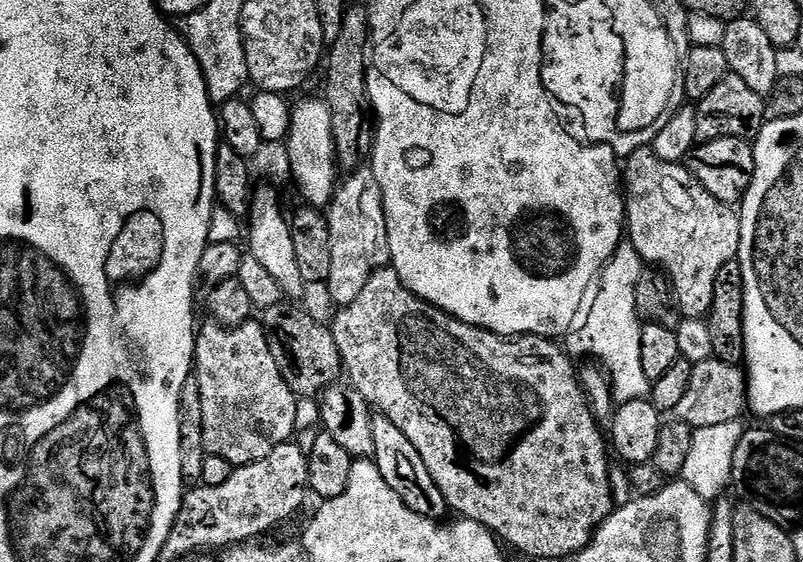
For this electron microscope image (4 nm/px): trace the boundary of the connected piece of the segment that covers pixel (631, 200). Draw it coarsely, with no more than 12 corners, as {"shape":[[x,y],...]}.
{"shape":[[650,146],[622,164],[626,236],[703,320],[740,214]]}

